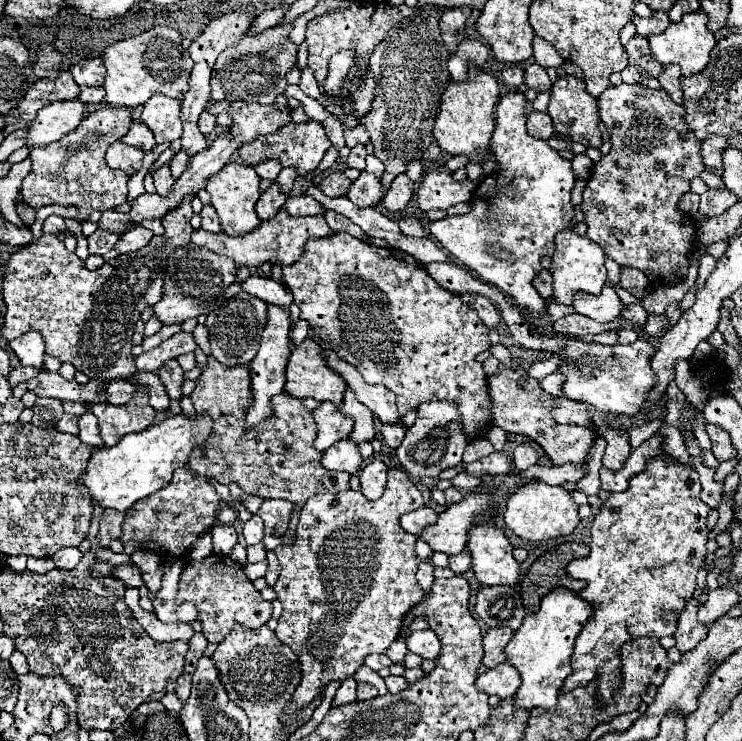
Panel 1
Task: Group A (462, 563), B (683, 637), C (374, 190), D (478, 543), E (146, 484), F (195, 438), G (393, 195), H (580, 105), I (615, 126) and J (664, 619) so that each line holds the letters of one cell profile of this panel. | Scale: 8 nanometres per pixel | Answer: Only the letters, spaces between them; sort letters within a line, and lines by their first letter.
A
B
C
D
E F
G
H
I
J

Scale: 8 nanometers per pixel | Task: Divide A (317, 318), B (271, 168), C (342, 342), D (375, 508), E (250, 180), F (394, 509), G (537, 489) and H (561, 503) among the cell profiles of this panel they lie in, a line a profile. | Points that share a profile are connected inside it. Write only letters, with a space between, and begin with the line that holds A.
A C
B
D F
E
G H

